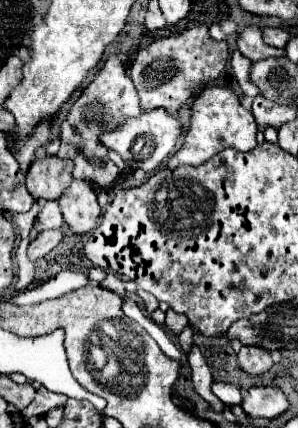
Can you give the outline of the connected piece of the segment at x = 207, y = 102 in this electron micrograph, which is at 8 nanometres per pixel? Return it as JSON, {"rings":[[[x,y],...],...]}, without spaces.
{"rings":[[[208,86],[192,102],[192,118],[184,136],[184,144],[174,156],[170,156],[168,168],[172,170],[180,164],[190,164],[190,166],[204,164],[208,158],[216,156],[228,146],[236,146],[238,152],[248,152],[256,146],[256,132],[258,130],[252,112],[240,104],[240,98],[230,88]]]}

